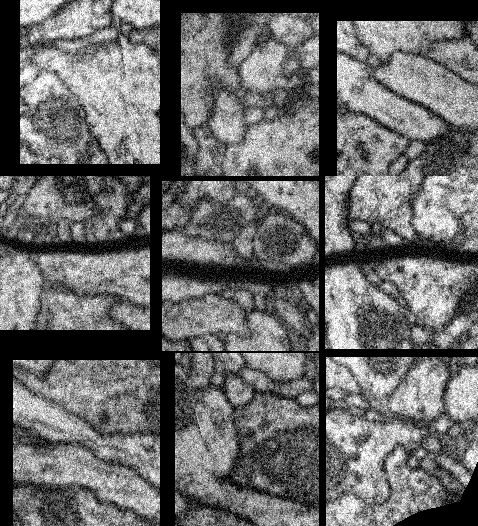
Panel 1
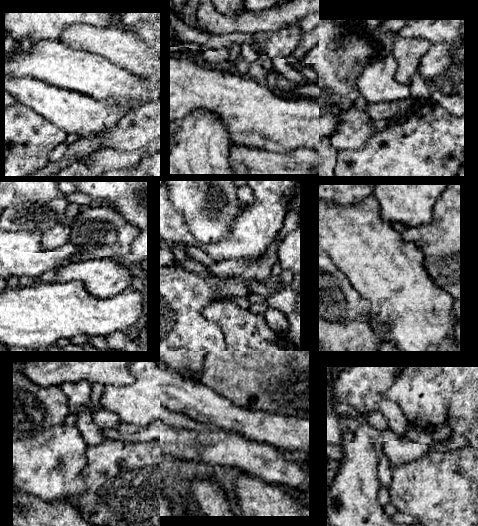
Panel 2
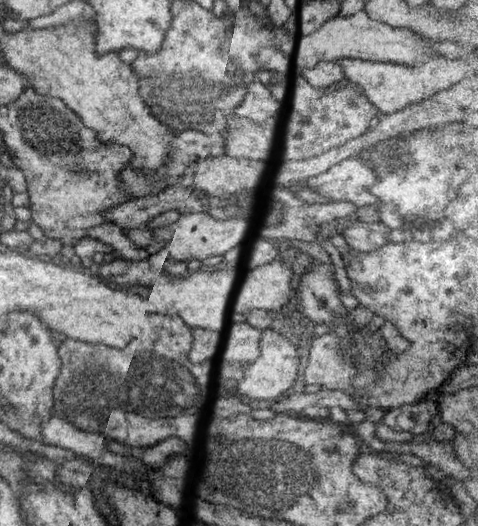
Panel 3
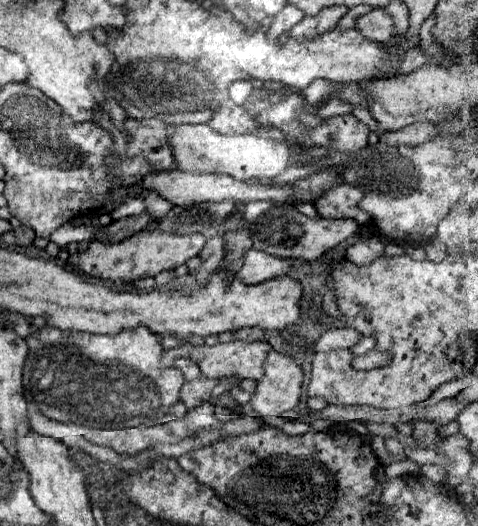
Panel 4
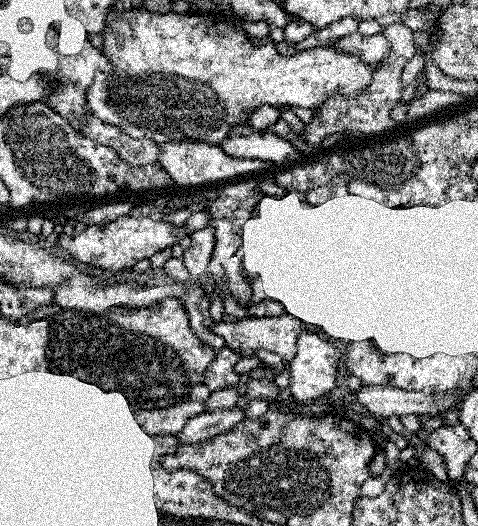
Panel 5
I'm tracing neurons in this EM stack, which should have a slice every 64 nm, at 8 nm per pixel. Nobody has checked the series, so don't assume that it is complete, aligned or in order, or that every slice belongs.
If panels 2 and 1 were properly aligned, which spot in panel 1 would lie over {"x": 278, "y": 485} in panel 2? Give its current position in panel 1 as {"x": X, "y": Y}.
{"x": 129, "y": 510}

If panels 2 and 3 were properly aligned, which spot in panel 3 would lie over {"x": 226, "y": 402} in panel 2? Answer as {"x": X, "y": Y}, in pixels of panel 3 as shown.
{"x": 74, "y": 426}

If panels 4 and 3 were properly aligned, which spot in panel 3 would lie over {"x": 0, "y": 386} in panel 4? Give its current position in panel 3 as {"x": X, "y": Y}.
{"x": 27, "y": 399}

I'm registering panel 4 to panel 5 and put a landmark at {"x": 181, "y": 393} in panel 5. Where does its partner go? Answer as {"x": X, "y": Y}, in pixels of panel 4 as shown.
{"x": 153, "y": 411}

